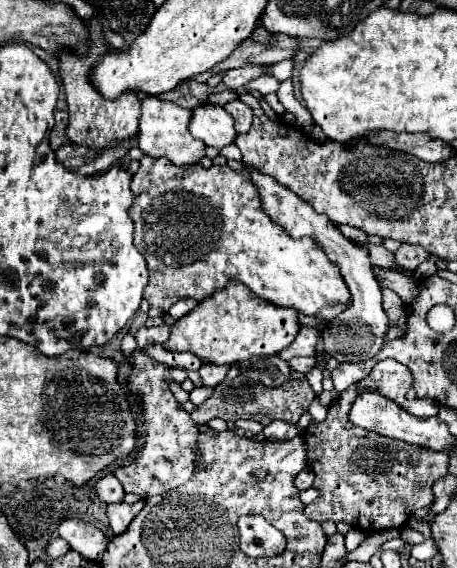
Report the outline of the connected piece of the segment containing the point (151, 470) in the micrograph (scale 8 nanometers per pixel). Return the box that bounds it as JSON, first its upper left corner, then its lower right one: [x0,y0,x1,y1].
[114,324,198,496]

